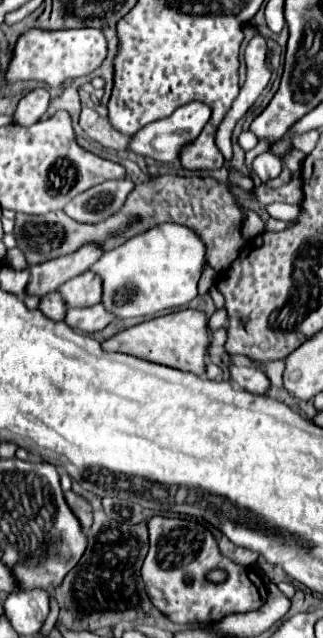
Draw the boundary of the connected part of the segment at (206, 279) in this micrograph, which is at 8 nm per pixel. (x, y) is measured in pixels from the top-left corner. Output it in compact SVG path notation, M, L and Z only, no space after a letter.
M205 262L203 274L201 274L201 280L199 280L199 294L205 294L209 290L209 286L215 282L215 278L217 278L217 272L211 270L211 266Z

